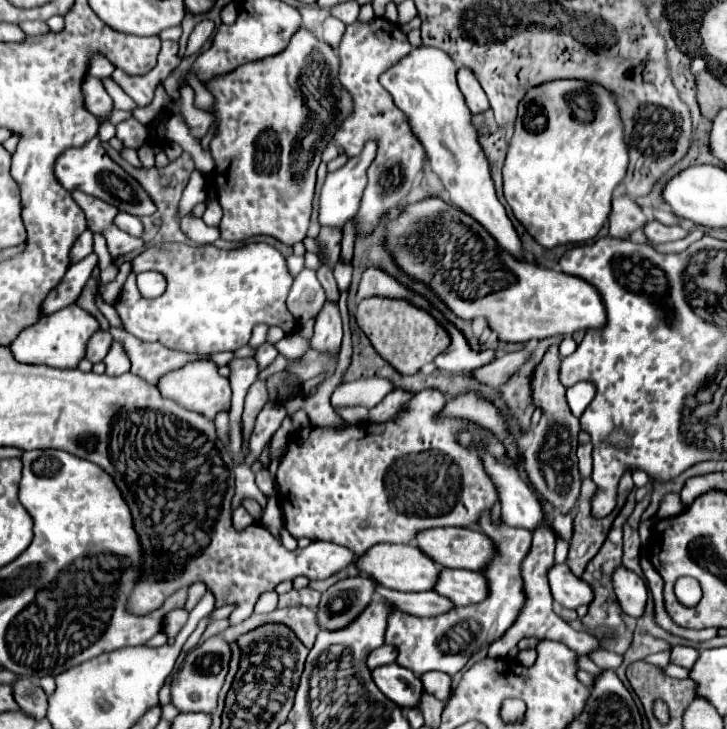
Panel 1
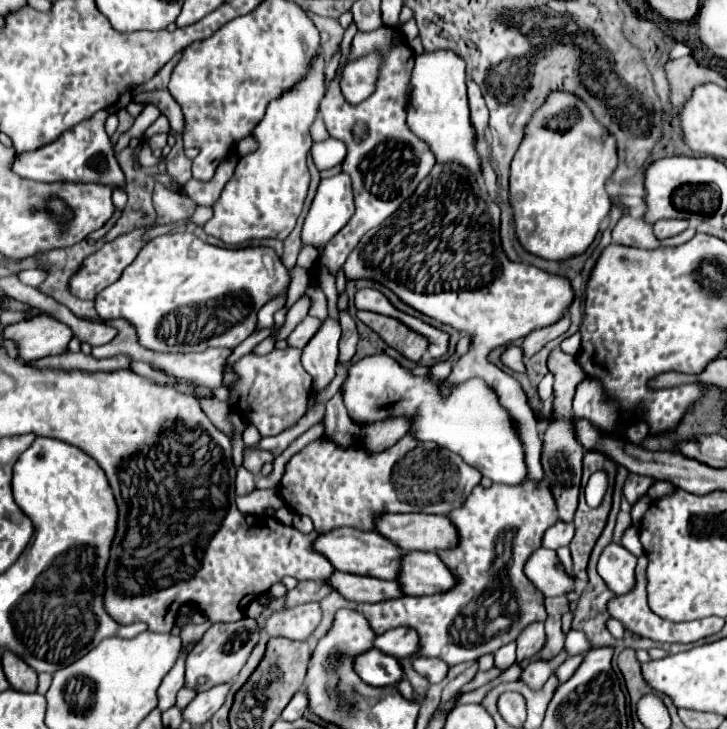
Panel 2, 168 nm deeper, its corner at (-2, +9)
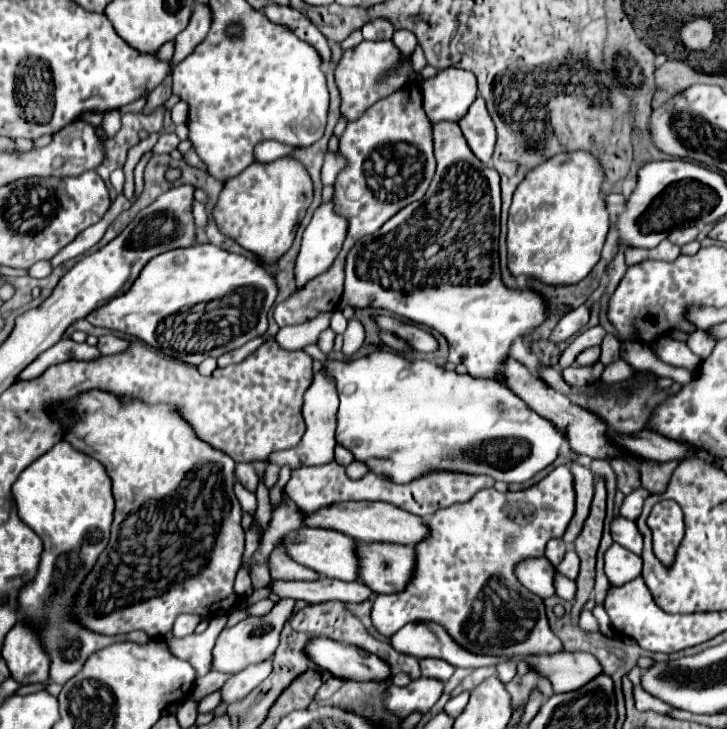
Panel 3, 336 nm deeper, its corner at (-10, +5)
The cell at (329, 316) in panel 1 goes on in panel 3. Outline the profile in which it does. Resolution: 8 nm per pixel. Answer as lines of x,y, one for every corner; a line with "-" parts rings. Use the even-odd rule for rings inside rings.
322,366
316,374
314,380
310,384
310,388
304,394
304,406
302,406
302,416
306,422
306,434
302,438
302,442
292,448
292,450
284,450
284,452
276,452
272,454
272,458
268,458
272,464
284,466
288,464
290,468
296,466
318,466
318,464
326,464
334,458
334,432
336,432
336,410
338,410
338,394
336,394
336,384
332,382
332,376
328,374
326,366

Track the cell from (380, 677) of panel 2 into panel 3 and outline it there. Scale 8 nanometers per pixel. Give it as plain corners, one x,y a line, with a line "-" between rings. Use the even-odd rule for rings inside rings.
316,638
306,652
320,670
330,670
334,676
354,682
386,682
392,678
388,662
376,654
368,654
358,646
334,642
330,638

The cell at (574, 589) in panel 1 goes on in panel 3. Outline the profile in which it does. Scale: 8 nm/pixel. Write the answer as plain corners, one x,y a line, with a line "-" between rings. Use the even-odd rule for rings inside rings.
546,556
522,560
516,566
518,580
524,582
524,586
540,598
550,598
556,594
554,572
556,572
556,568
552,566
550,560
546,560

